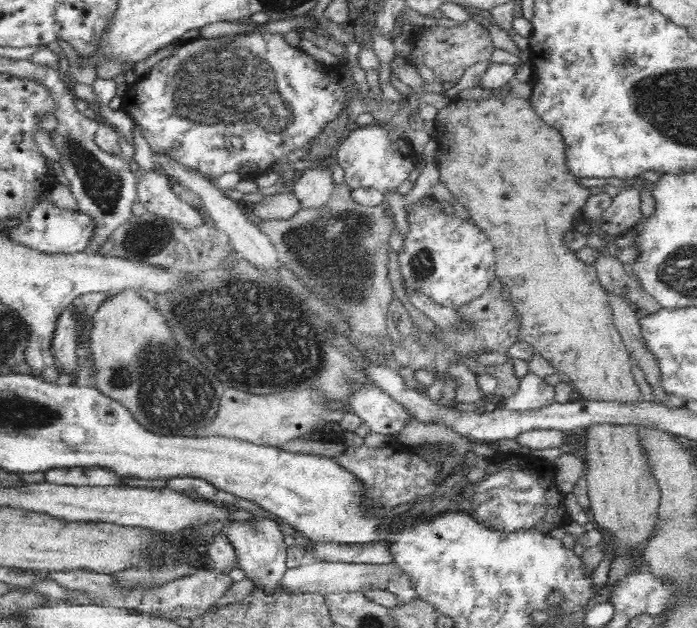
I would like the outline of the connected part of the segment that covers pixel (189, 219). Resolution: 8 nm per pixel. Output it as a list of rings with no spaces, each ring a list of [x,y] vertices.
[[[132,161],[129,165],[137,178],[137,201],[146,208],[147,213],[170,218],[180,223],[180,225],[186,229],[194,229],[195,227],[200,227],[202,224],[205,224],[204,220],[202,220],[201,209],[192,207],[189,203],[182,201],[174,194],[171,188],[173,181],[164,171],[158,168],[157,170],[140,175],[140,173],[138,173],[138,165],[136,165],[135,161]]]

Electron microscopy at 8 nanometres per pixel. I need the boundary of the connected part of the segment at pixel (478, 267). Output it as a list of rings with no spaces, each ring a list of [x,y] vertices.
[[[434,197],[414,205],[410,232],[400,254],[401,281],[407,293],[424,293],[430,302],[458,310],[483,295],[494,280],[496,262],[492,241],[471,219],[448,215],[433,207]]]

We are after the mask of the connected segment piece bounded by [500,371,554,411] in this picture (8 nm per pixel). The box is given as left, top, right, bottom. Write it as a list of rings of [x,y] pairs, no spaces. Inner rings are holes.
[[[528,371],[519,384],[519,391],[501,400],[500,407],[513,411],[534,410],[554,403],[554,389],[544,378]]]

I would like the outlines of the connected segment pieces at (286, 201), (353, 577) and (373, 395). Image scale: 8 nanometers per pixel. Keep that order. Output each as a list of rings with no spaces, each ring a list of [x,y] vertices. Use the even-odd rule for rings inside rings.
[[[276,194],[266,196],[262,202],[248,206],[252,217],[261,218],[262,221],[277,219],[287,220],[294,217],[301,210],[300,202],[293,194]]]
[[[316,562],[314,564],[300,565],[289,568],[281,580],[282,590],[291,590],[294,593],[308,592],[327,595],[342,591],[360,592],[372,589],[388,590],[395,594],[404,603],[418,598],[417,590],[411,585],[411,578],[407,572],[399,568],[394,562],[390,564],[354,564],[347,562]]]
[[[360,386],[348,396],[352,412],[360,416],[372,432],[385,434],[392,439],[410,420],[408,411],[377,386]]]

